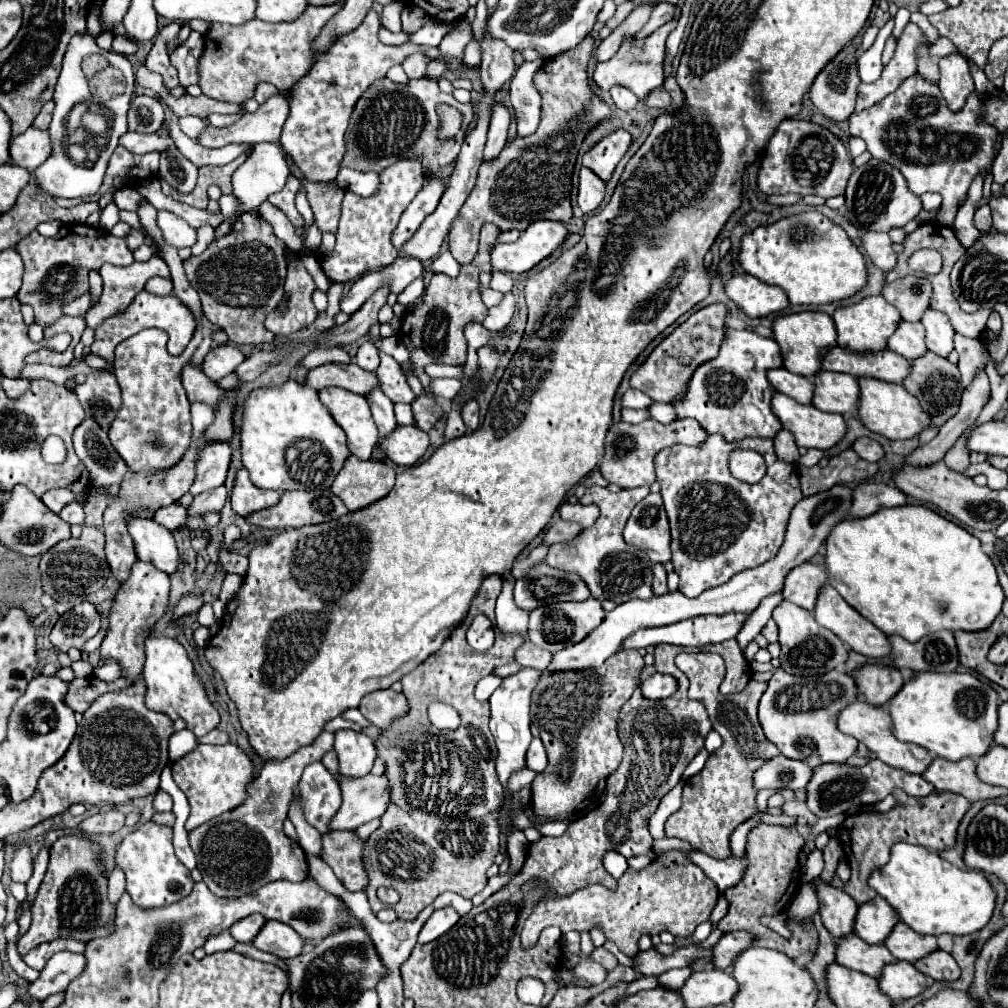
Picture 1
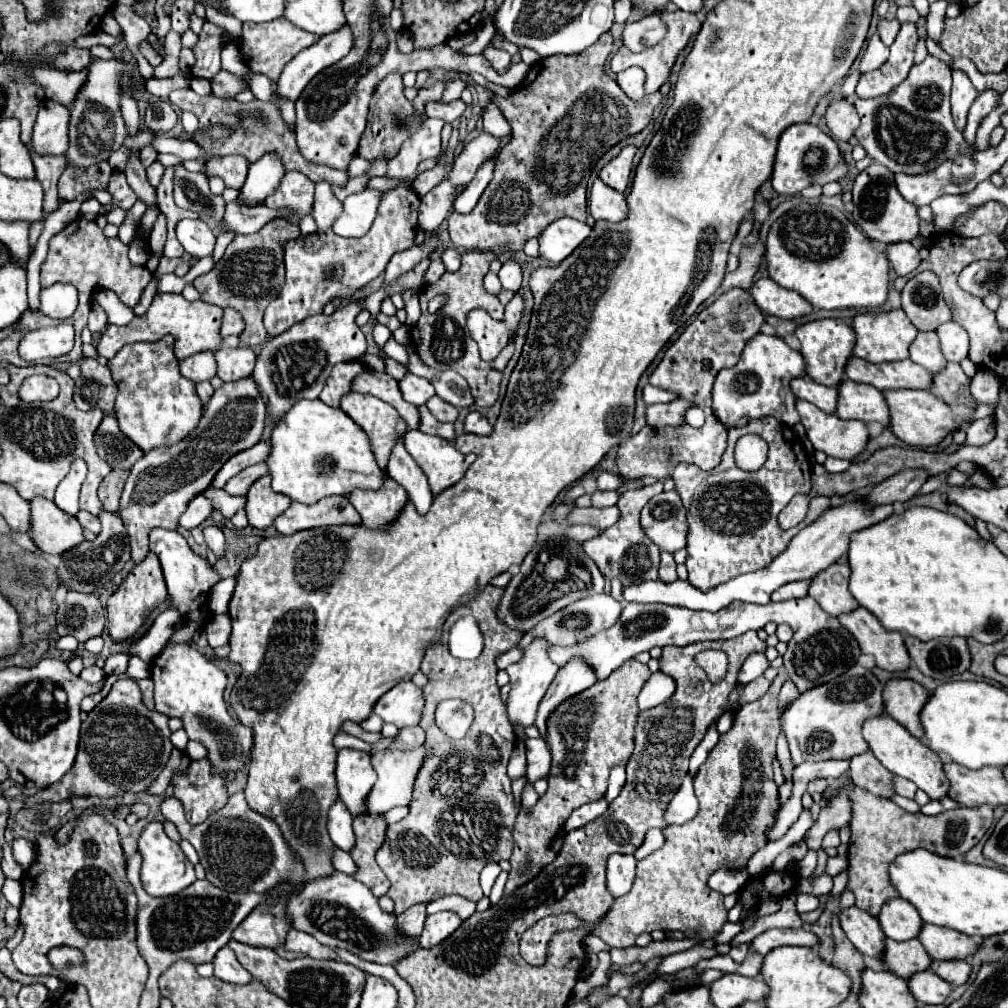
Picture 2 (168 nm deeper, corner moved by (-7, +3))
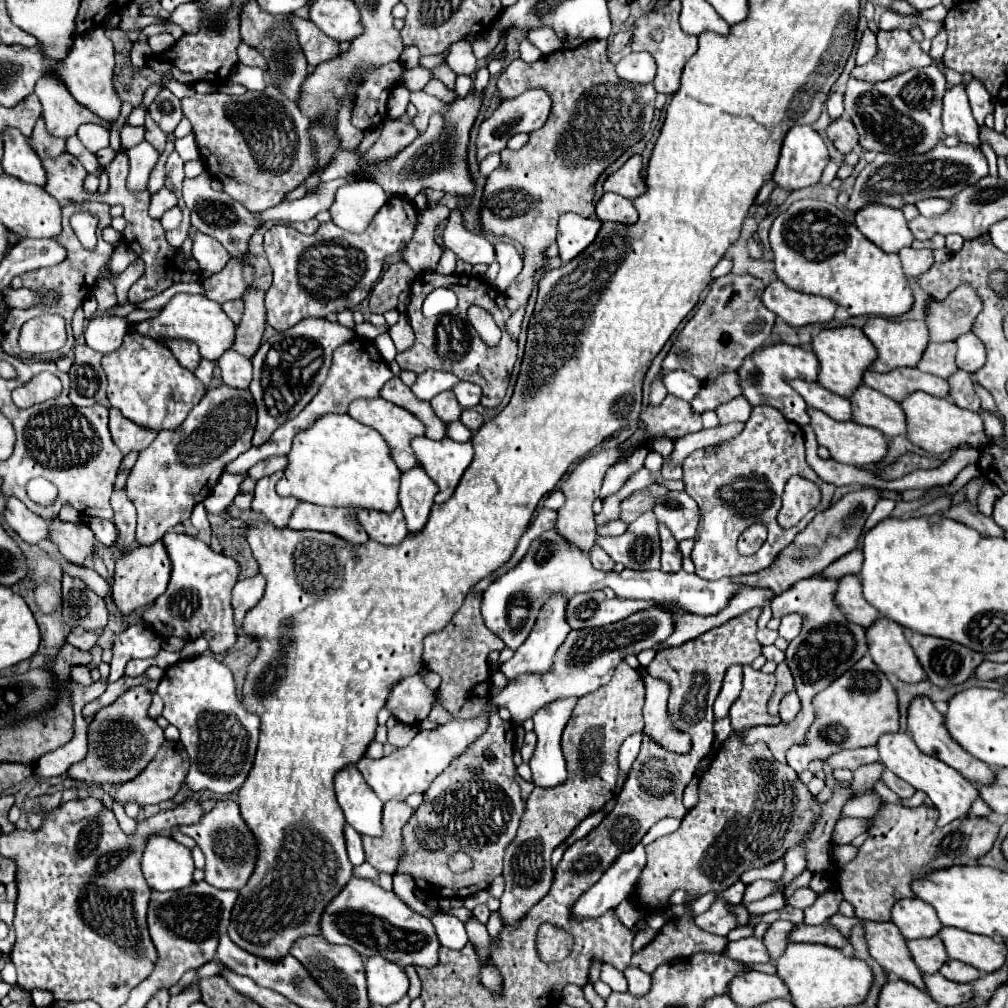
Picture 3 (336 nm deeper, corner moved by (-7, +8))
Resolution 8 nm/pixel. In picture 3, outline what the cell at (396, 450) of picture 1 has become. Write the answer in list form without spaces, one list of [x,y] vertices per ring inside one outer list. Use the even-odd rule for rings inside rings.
[[[422,436],[422,438],[412,440],[412,448],[422,468],[426,470],[426,474],[440,488],[438,494],[434,496],[434,502],[436,504],[446,502],[454,494],[464,470],[472,462],[472,456],[474,456],[472,444],[470,442],[458,444],[450,438],[430,440]]]

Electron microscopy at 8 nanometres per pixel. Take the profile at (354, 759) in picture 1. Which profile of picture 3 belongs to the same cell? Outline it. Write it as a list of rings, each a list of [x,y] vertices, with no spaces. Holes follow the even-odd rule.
[[[346,766],[336,774],[336,798],[346,822],[362,836],[382,836],[382,802],[364,782],[356,766]]]

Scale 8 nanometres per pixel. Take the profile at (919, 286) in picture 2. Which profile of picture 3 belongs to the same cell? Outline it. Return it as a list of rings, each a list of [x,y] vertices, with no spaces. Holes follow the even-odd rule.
[[[960,284],[944,302],[930,300],[926,324],[932,342],[954,342],[972,330],[974,318],[982,310],[982,300],[970,284]]]

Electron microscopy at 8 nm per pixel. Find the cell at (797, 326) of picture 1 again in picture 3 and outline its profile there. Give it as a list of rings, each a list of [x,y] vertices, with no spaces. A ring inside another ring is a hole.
[[[852,326],[822,330],[818,336],[814,336],[812,346],[820,360],[818,382],[826,390],[830,390],[842,398],[850,398],[856,392],[856,388],[862,384],[864,372],[868,372],[872,368],[874,360],[878,358],[876,348],[874,348],[874,344],[870,344],[866,334],[860,328],[852,328]]]

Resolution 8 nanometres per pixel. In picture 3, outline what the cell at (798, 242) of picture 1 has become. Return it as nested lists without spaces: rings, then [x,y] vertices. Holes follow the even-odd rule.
[[[798,200],[786,212],[776,216],[772,230],[770,230],[770,246],[774,252],[776,276],[790,286],[792,290],[824,296],[838,302],[842,308],[848,310],[850,316],[882,316],[882,318],[896,318],[906,314],[912,304],[914,296],[908,286],[908,278],[902,272],[900,258],[896,254],[886,254],[878,246],[870,244],[854,224],[850,224],[844,216],[844,210],[822,202],[822,200]]]

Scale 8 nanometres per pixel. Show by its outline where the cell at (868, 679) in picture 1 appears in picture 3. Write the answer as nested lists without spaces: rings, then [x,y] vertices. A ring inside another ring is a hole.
[[[914,698],[912,704],[910,704],[910,710],[908,710],[908,730],[916,742],[916,746],[924,752],[924,754],[930,754],[938,760],[942,760],[944,764],[952,766],[956,772],[960,772],[968,782],[976,784],[976,786],[982,786],[982,784],[992,784],[994,782],[994,770],[980,762],[978,758],[970,756],[956,740],[952,740],[952,736],[946,732],[946,726],[942,724],[944,720],[944,714],[940,714],[934,704],[928,700],[928,698]]]

